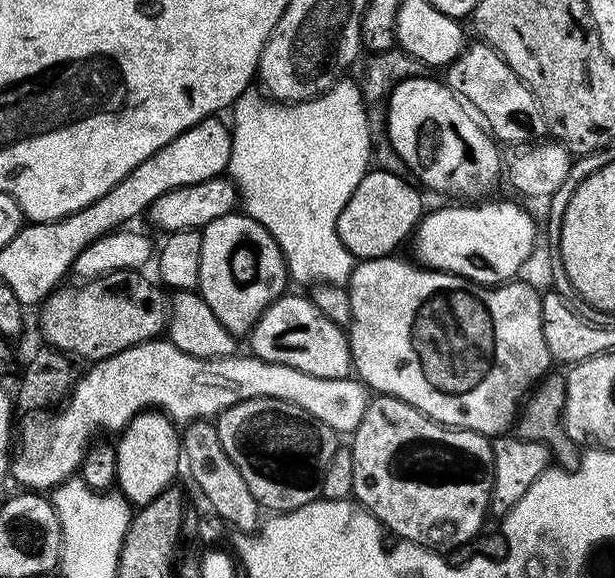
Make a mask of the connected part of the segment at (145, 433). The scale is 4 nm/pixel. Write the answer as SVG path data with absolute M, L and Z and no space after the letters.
M158 409L141 411L128 427L123 428L118 436L119 443L114 444L116 455L116 477L115 482L124 499L136 508L145 506L153 501L161 492L176 482L175 474L181 471L181 431L178 426Z

